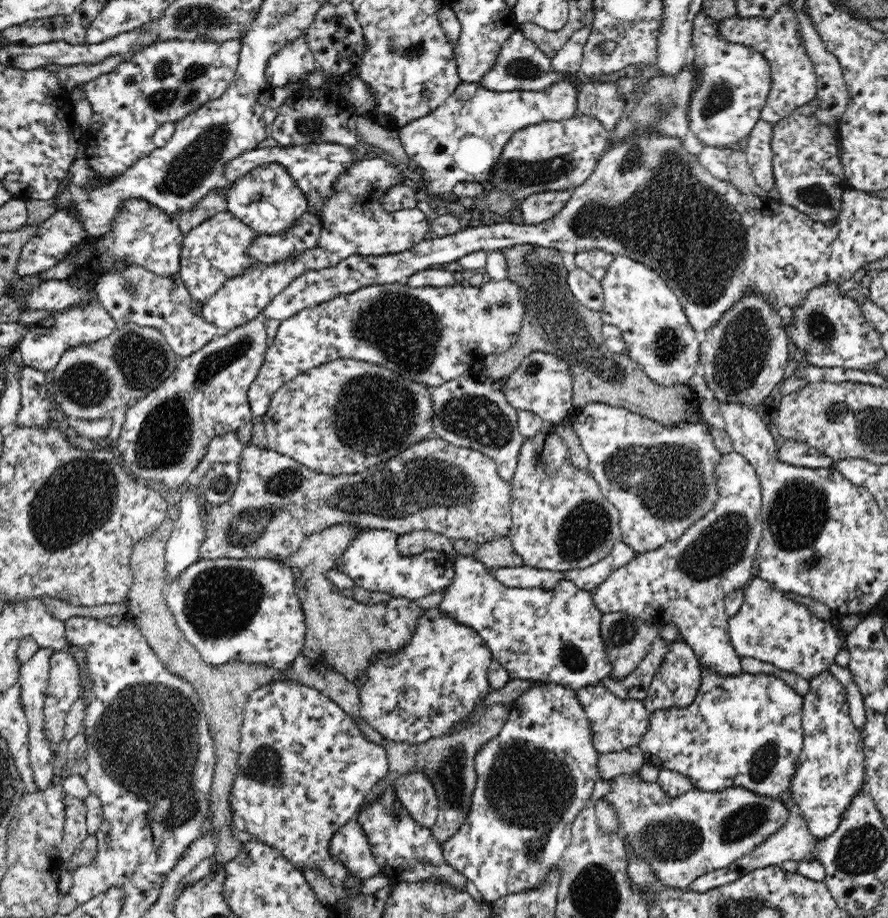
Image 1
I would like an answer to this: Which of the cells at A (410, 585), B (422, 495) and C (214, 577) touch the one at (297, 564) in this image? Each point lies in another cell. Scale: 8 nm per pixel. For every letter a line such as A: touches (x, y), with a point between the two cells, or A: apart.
A: touches (351, 540)
B: touches (323, 529)
C: touches (299, 603)

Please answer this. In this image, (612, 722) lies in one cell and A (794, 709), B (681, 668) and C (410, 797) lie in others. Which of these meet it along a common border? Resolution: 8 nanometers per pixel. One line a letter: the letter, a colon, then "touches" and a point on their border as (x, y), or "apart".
A: touches (647, 730)
B: touches (646, 705)
C: apart

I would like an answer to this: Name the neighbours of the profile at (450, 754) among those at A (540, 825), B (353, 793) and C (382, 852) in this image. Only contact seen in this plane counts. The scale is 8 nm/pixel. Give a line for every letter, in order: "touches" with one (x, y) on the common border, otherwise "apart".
A: touches (475, 775)
B: touches (386, 754)
C: touches (377, 796)

